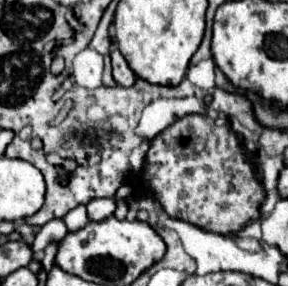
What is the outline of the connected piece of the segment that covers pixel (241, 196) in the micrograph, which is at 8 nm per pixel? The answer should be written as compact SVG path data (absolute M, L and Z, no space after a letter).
M184 115L176 119L170 127L148 141L148 151L144 159L144 169L134 173L130 185L140 195L150 191L154 199L162 205L162 211L174 219L192 223L204 231L218 233L218 235L236 235L246 227L248 221L260 217L260 205L266 197L266 189L262 187L256 167L252 163L252 155L242 145L242 139L232 131L230 121L216 123L218 117L210 115Z

